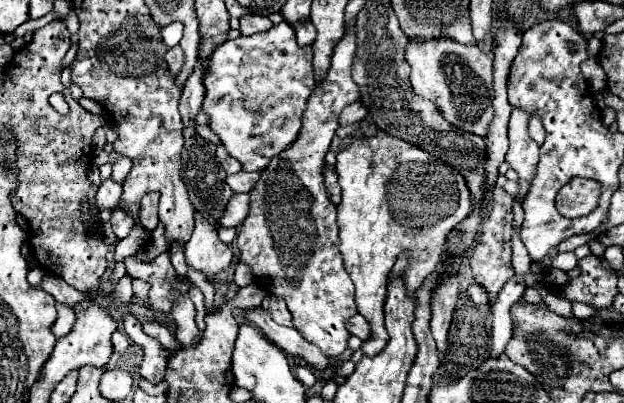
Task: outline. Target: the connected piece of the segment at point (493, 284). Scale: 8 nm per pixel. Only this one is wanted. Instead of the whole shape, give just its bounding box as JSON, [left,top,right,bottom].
[469,187,515,305]

